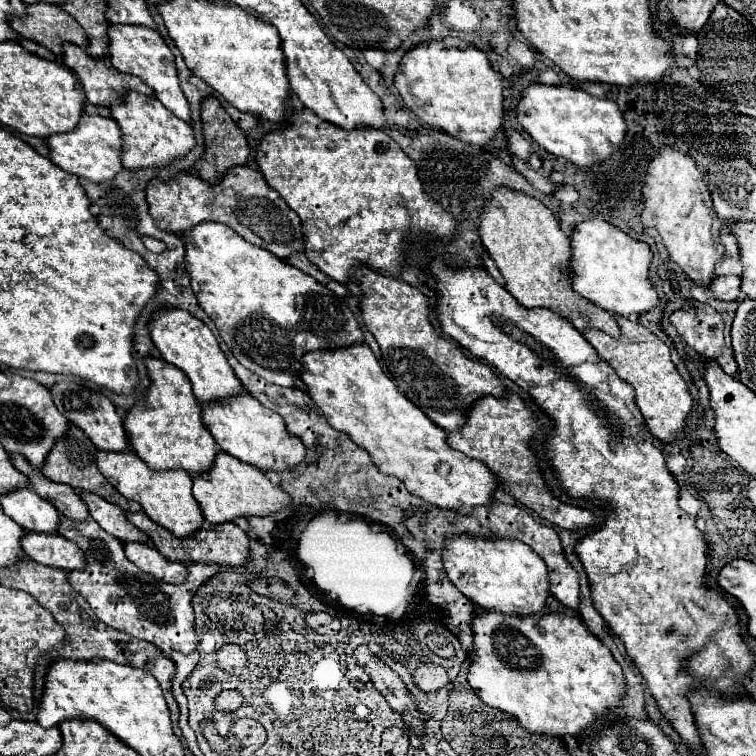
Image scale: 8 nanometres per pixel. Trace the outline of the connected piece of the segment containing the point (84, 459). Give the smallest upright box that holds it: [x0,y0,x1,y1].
[41,425,141,513]

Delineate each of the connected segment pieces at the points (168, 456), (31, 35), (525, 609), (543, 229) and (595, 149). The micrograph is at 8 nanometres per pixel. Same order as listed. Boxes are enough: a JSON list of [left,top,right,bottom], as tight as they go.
[[125,357,217,475],[13,3,87,63],[443,535,551,617],[479,189,621,337],[517,85,627,167]]

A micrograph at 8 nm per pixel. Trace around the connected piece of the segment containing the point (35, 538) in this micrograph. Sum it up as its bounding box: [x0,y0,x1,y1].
[21,533,85,571]

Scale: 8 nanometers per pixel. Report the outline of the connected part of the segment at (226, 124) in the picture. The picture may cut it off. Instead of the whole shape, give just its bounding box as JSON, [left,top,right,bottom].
[195,97,251,185]

